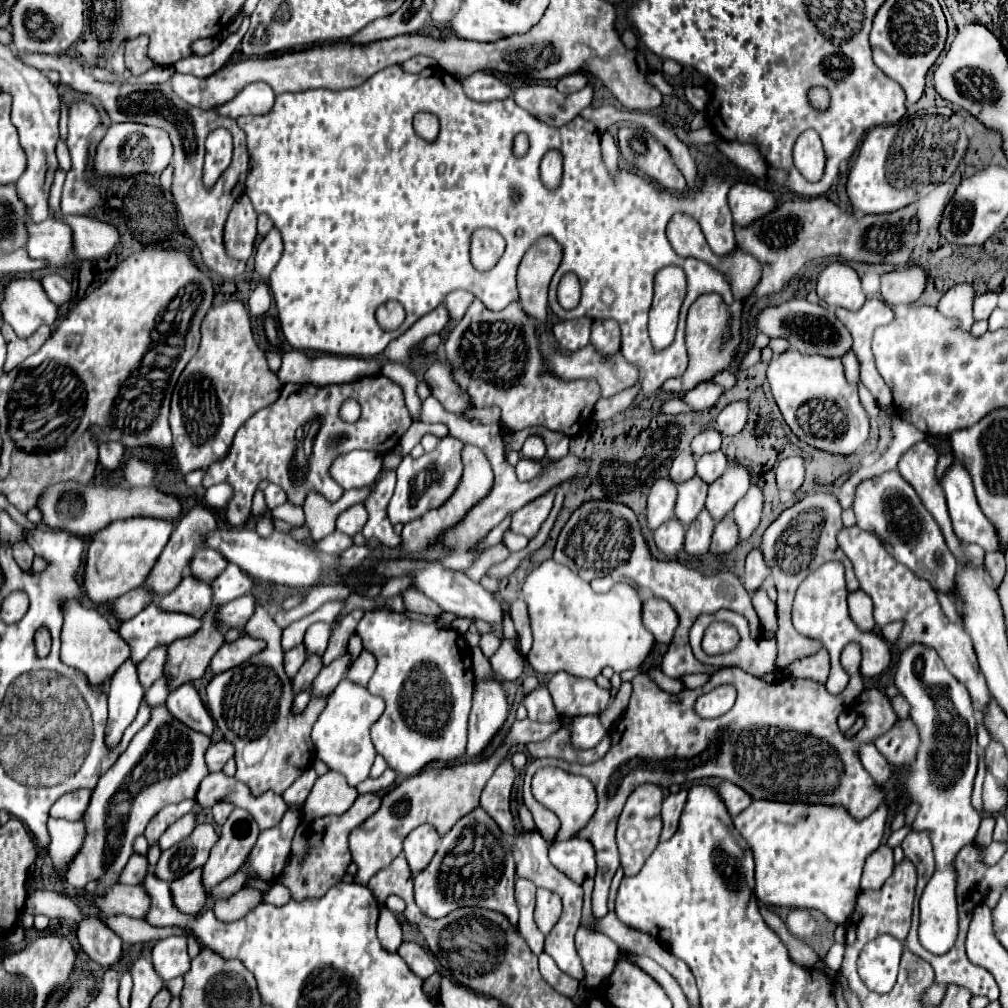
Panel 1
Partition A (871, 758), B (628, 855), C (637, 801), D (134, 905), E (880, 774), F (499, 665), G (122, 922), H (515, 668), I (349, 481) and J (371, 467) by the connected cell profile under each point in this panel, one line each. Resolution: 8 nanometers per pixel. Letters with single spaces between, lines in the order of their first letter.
A E
B C
D
F H
G
I J

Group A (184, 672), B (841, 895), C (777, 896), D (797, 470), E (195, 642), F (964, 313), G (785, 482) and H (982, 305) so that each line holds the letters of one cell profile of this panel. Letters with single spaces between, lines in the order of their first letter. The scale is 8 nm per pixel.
A E
B C
D G
F
H

